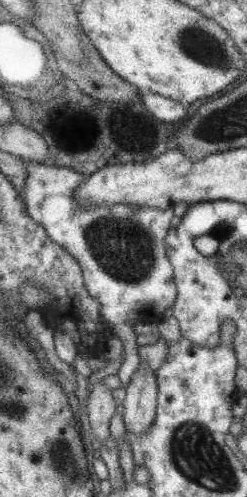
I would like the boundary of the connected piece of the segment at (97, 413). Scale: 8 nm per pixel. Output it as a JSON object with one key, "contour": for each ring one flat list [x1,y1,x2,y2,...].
{"contour":[[97,381,92,386,91,391,88,391,86,409,90,424,90,433,100,443,110,437,108,423,110,423,112,414,115,413,114,407,116,407,116,404,112,398,111,390,102,381]]}

